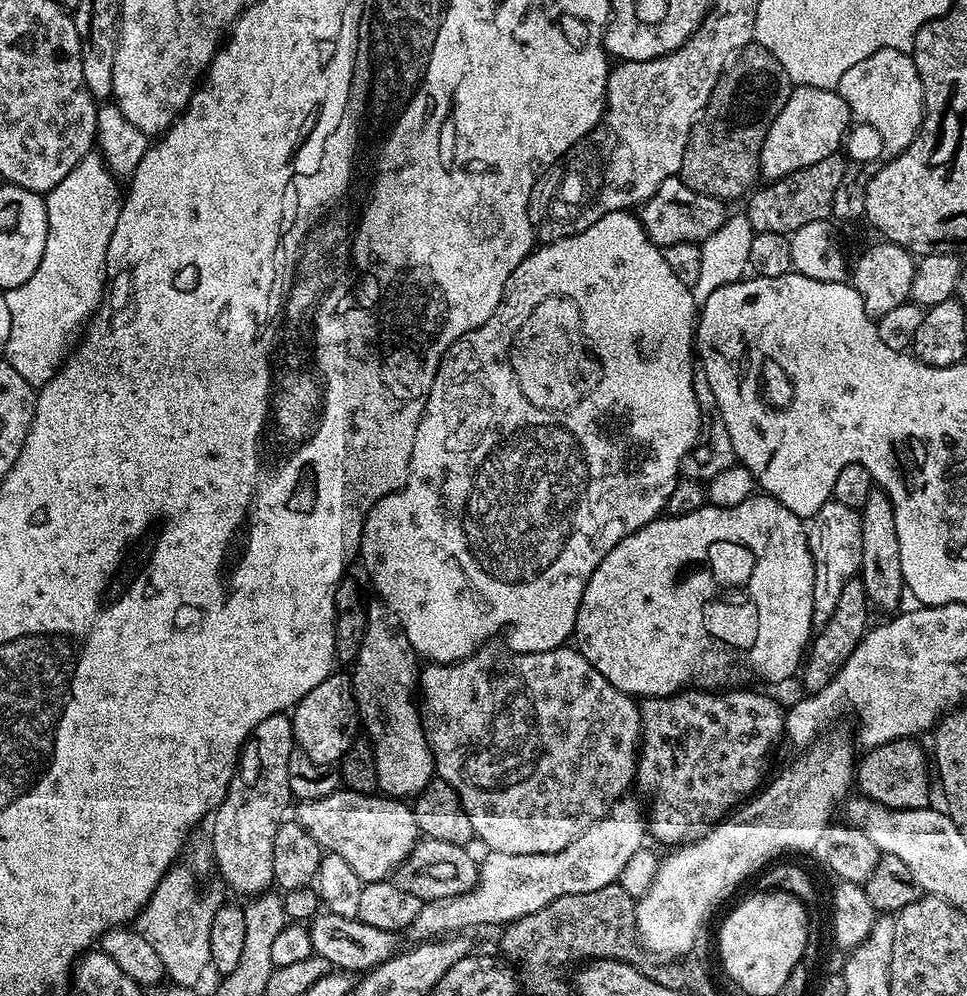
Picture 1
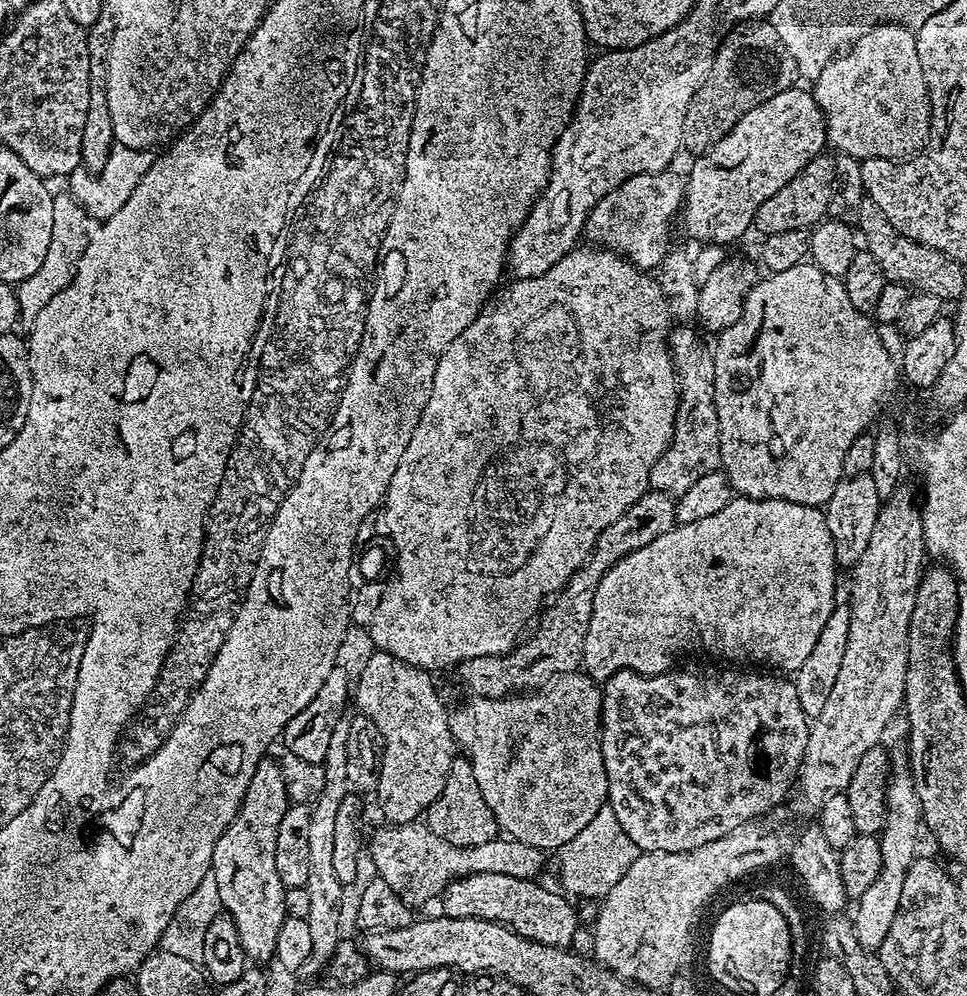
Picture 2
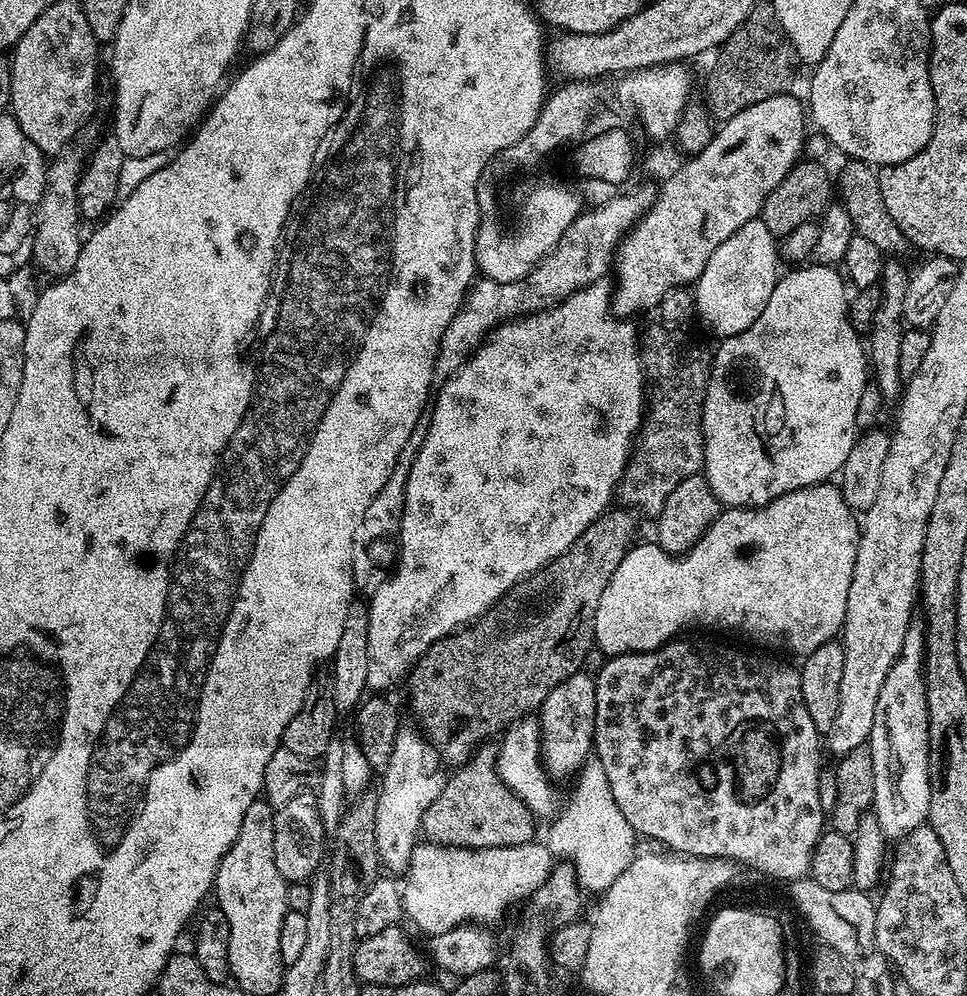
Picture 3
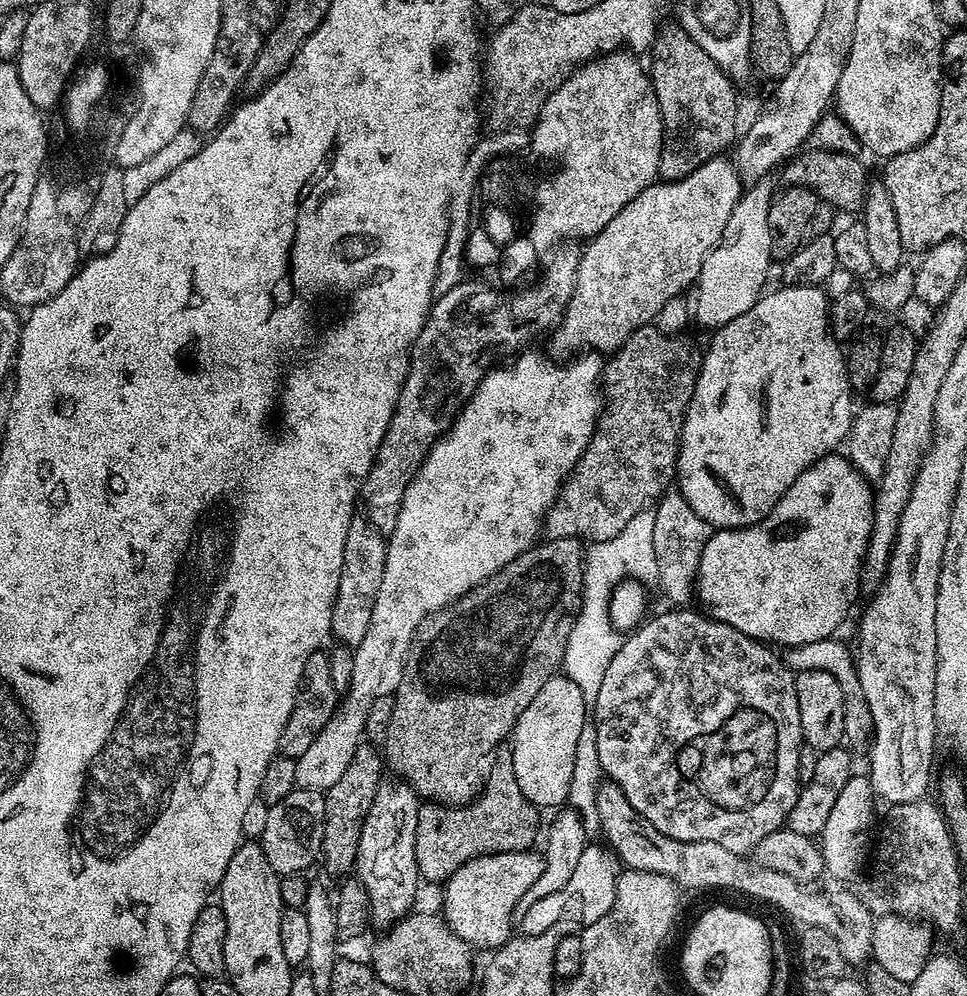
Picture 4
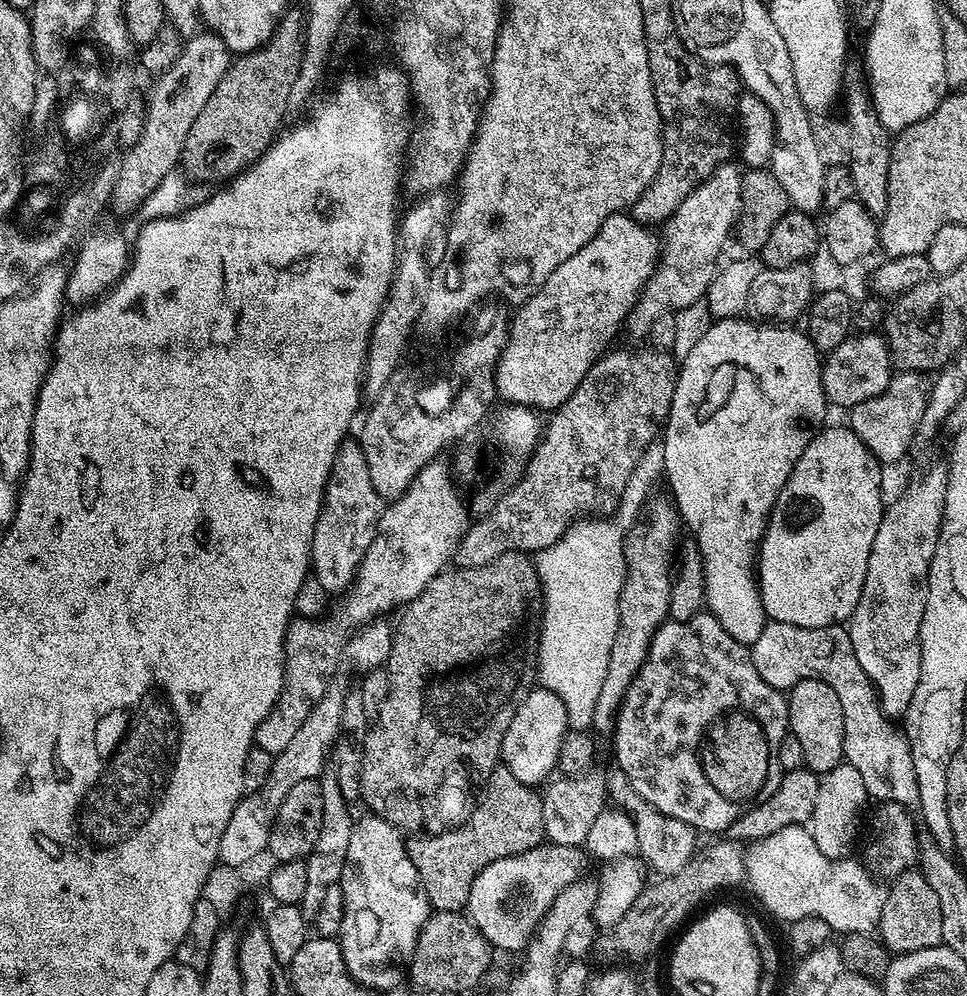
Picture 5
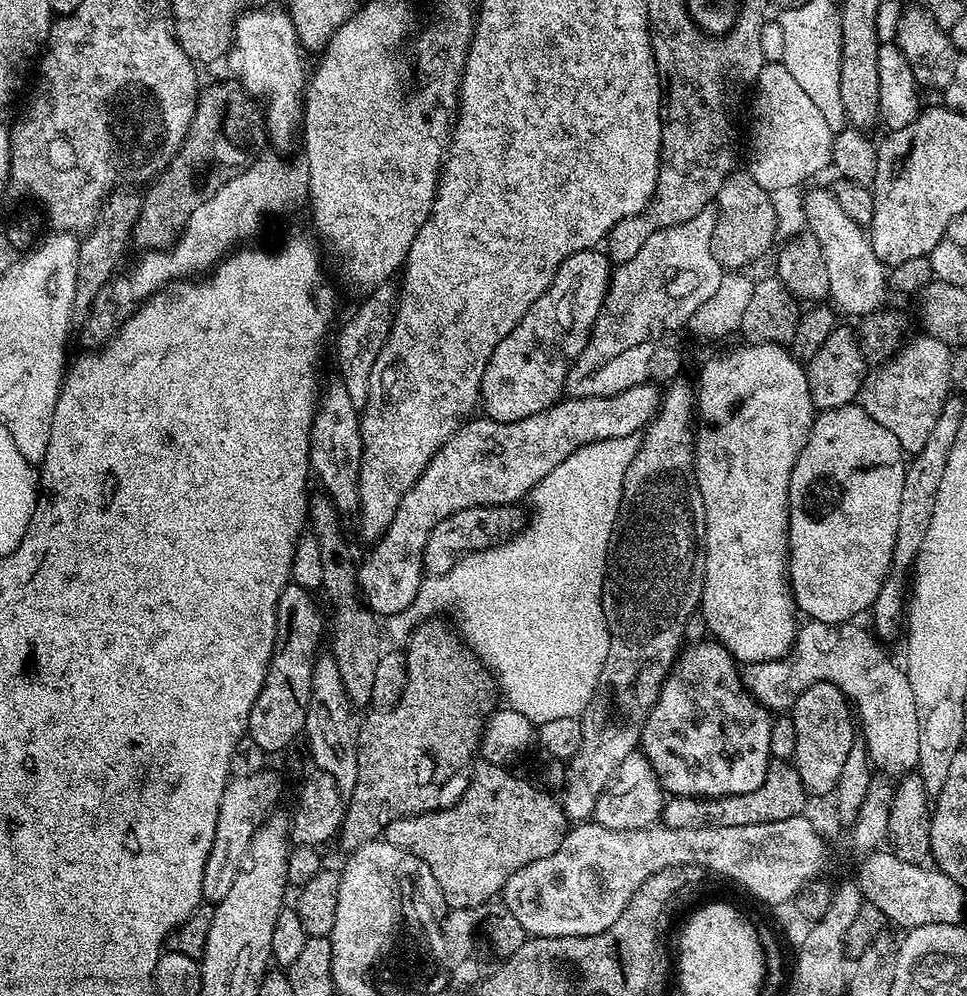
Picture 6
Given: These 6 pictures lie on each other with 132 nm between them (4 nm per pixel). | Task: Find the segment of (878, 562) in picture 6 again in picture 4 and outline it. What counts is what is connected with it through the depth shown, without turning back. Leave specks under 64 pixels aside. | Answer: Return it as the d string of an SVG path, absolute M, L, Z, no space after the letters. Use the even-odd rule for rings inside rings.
M829 454L798 474L790 490L764 520L746 528L713 531L702 550L695 581L695 595L708 607L707 615L772 646L784 644L794 648L831 637L847 618L862 589L864 555L872 533L873 499L869 481L847 455Z

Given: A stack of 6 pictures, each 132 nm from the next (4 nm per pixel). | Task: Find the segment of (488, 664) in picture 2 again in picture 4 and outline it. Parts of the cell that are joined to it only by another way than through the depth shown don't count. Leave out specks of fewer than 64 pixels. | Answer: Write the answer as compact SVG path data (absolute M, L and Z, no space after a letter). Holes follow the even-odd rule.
M548 538L543 542L533 544L530 550L526 550L514 562L510 562L502 570L498 570L484 584L470 589L462 598L458 598L453 604L440 608L431 616L427 616L420 623L416 636L412 639L412 649L408 651L408 659L404 661L404 673L402 682L394 693L394 714L390 717L390 730L386 730L386 738L382 745L383 763L393 768L395 775L404 783L414 789L417 796L431 798L437 804L449 806L463 806L471 804L480 795L482 787L482 768L480 763L487 761L495 753L499 744L505 743L515 730L519 715L533 701L534 696L542 688L547 679L557 675L561 671L564 662L566 642L570 638L570 630L576 621L576 614L582 603L584 590L584 553L581 541L575 538Z

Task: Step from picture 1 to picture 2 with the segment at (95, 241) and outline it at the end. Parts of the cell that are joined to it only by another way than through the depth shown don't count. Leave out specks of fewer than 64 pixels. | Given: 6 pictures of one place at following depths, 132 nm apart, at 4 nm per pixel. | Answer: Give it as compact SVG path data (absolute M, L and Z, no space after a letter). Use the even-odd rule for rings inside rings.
M67 194L57 195L54 199L54 230L50 234L50 246L46 250L46 258L30 278L26 278L22 283L15 285L16 301L20 307L20 320L30 322L58 294L71 282L72 274L76 266L77 259L84 251L86 237L89 235L90 219L78 202L74 202Z

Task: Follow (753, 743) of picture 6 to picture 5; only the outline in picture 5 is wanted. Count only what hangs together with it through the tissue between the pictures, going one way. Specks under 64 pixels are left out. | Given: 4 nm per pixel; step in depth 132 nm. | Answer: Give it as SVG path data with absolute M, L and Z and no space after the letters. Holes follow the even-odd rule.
M699 614L690 620L672 618L656 632L644 664L624 695L614 721L615 736L615 765L619 771L624 772L628 783L642 799L662 814L688 822L700 834L724 834L736 819L750 809L758 807L760 803L766 802L778 790L780 781L785 776L786 771L779 752L786 748L784 739L789 739L790 736L788 698L783 691L770 686L770 683L762 678L755 669L749 645L738 642L738 638L731 636L715 616ZM736 712L746 712L740 718L746 718L746 722L756 724L766 746L764 766L754 764L750 770L748 758L742 758L744 762L734 762L734 758L730 758L730 746L734 744L722 746L728 752L724 752L722 758L718 756L714 734L720 724L738 718Z

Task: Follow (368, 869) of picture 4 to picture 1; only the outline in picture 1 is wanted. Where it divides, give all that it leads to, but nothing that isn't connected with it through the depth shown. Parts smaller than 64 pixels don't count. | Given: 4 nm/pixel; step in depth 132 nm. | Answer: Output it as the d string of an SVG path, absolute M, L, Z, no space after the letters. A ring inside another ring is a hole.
M383 602L375 603L366 608L365 634L350 668L352 692L356 695L359 719L372 735L370 743L372 752L376 755L376 782L379 791L393 798L415 798L434 778L432 751L428 745L428 737L424 735L420 709L414 699L418 688L418 657L388 605Z

